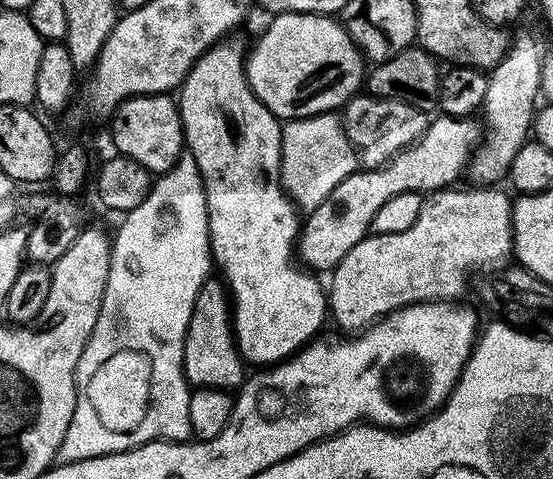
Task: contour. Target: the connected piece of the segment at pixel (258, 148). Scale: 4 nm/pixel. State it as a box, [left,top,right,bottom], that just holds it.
[178,40,330,368]

